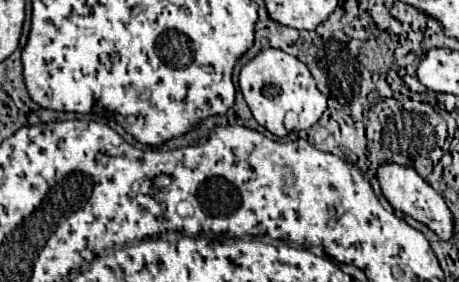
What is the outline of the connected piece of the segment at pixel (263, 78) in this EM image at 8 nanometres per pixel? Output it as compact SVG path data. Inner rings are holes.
M265 48L255 58L251 58L239 72L241 94L253 114L253 118L275 136L285 136L285 116L287 112L297 114L297 130L313 126L327 108L325 96L317 90L315 80L307 66L295 56L285 54L283 50Z

